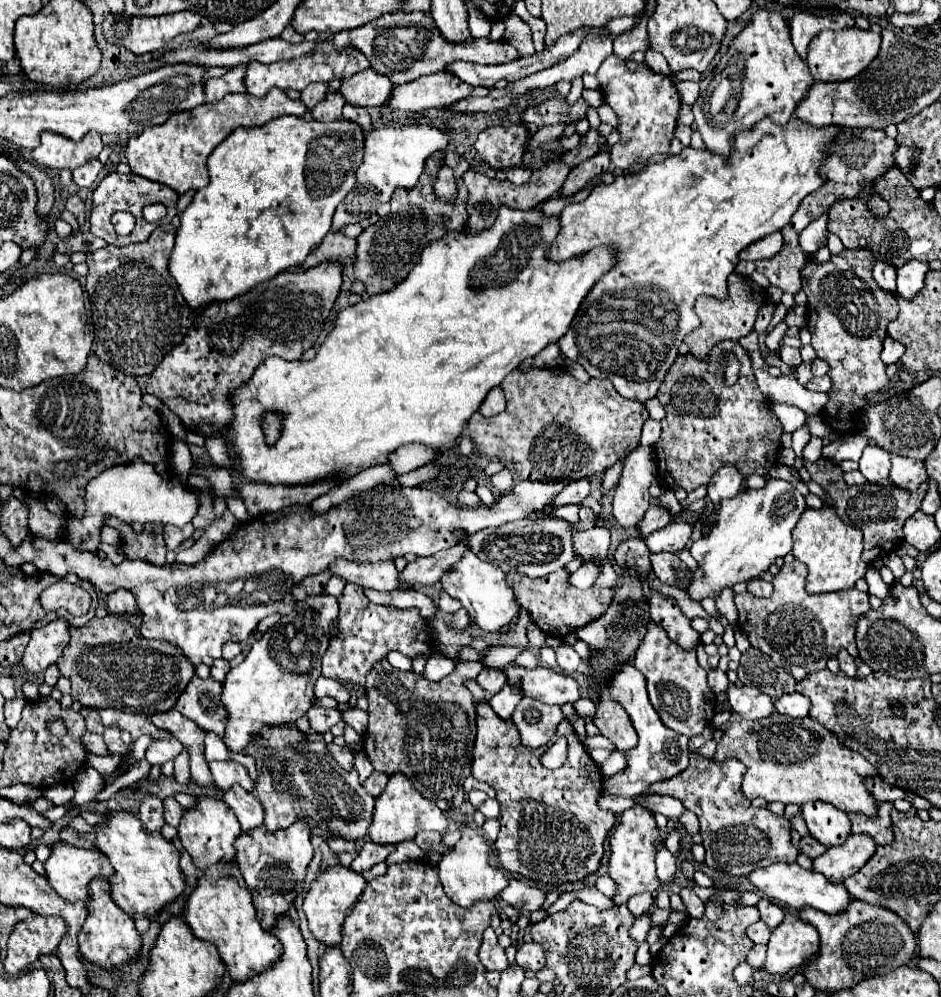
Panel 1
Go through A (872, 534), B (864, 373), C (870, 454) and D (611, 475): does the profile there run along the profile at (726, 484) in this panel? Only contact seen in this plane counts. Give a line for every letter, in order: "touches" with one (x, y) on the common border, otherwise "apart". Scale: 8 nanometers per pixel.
A: apart
B: apart
C: apart
D: apart

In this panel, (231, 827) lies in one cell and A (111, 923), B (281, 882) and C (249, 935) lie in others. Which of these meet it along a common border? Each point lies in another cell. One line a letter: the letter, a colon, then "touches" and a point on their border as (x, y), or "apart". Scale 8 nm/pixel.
A: apart
B: touches (235, 848)
C: touches (217, 864)

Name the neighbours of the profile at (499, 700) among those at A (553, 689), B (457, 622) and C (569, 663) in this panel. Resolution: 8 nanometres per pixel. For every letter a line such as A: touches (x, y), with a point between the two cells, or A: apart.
A: touches (516, 687)
B: apart
C: apart

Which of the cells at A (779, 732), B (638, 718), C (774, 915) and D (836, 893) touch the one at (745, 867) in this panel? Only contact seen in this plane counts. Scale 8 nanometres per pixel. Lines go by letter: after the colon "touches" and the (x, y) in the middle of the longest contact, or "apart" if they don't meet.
A: touches (743, 776)
B: touches (671, 777)
C: apart
D: touches (770, 865)

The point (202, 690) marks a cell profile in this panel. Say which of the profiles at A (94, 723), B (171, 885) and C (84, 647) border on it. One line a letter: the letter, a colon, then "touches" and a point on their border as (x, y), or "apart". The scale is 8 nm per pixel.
A: apart
B: apart
C: touches (183, 691)

